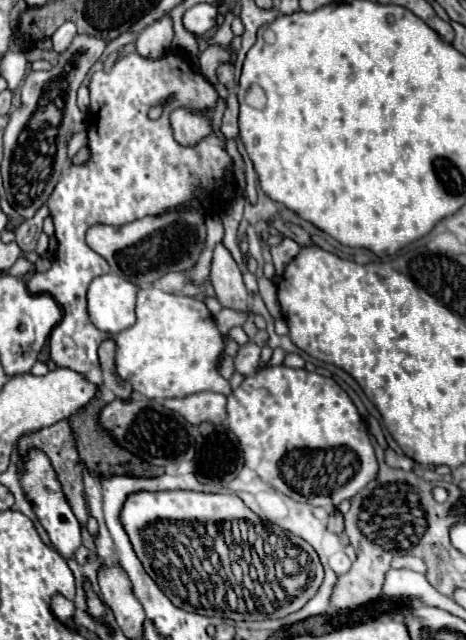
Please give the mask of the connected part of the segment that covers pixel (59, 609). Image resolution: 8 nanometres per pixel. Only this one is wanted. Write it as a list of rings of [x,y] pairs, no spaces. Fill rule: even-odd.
[[[54,594],[52,602],[50,602],[50,608],[52,608],[52,614],[54,614],[60,622],[70,622],[70,620],[72,620],[74,604],[72,604],[72,600],[64,598],[62,594]]]

